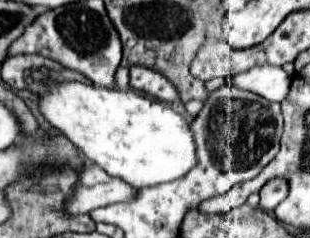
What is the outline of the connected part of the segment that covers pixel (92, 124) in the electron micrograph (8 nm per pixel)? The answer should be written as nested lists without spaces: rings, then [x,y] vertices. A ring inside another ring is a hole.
[[[51,82],[51,90],[41,98],[39,108],[49,124],[65,134],[87,160],[135,188],[179,180],[197,166],[191,122],[171,104],[131,90],[111,90],[81,82]]]

